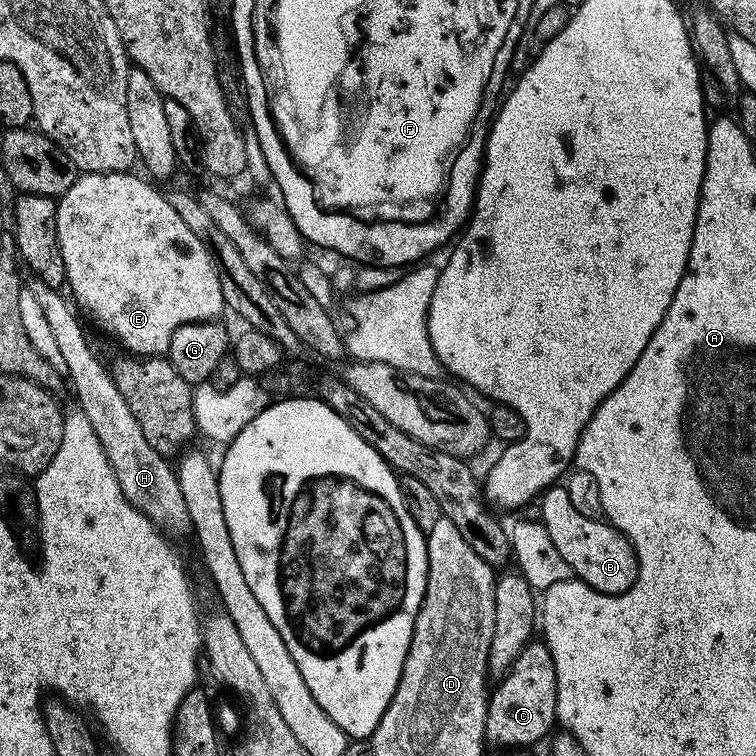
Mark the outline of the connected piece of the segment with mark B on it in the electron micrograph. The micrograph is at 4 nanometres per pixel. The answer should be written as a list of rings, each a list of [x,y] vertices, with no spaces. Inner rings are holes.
[[[564,486],[549,488],[539,497],[539,504],[539,523],[544,525],[546,534],[550,534],[550,539],[554,541],[558,554],[562,554],[566,562],[570,562],[575,579],[583,580],[594,590],[611,596],[616,596],[619,592],[631,588],[640,567],[632,544],[618,529],[603,519],[591,520],[578,514],[578,510],[574,510],[570,502],[567,487]]]

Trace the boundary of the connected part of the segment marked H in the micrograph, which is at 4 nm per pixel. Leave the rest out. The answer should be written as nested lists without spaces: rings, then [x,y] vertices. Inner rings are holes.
[[[33,279],[31,283],[30,290],[34,298],[38,298],[38,306],[42,306],[58,351],[62,353],[63,371],[70,388],[76,391],[79,411],[84,412],[90,426],[94,426],[94,434],[98,434],[98,442],[102,442],[102,450],[106,450],[106,458],[118,478],[118,486],[122,486],[122,494],[165,533],[188,532],[190,523],[186,498],[182,498],[176,469],[165,456],[154,450],[154,446],[150,446],[150,442],[146,442],[142,426],[138,426],[130,406],[126,406],[126,398],[122,398],[122,394],[118,394],[118,386],[114,386],[111,371],[96,357],[96,352],[76,317],[77,309],[69,303],[63,291],[46,286],[37,279]]]

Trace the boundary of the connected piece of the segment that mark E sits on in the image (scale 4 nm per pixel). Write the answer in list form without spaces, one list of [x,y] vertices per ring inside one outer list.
[[[131,171],[127,172],[85,172],[77,175],[74,186],[66,190],[56,200],[56,229],[58,230],[58,246],[62,250],[62,262],[66,266],[68,275],[66,284],[72,287],[71,299],[81,309],[92,315],[92,320],[100,328],[105,328],[112,336],[117,336],[125,344],[129,353],[137,356],[158,356],[167,353],[171,344],[171,335],[183,324],[198,323],[200,321],[215,321],[225,311],[226,305],[222,298],[222,286],[220,285],[220,273],[216,270],[216,263],[213,262],[211,254],[206,245],[178,218],[178,210],[168,200],[167,195],[155,188],[155,183],[149,182],[143,175],[132,176]]]

